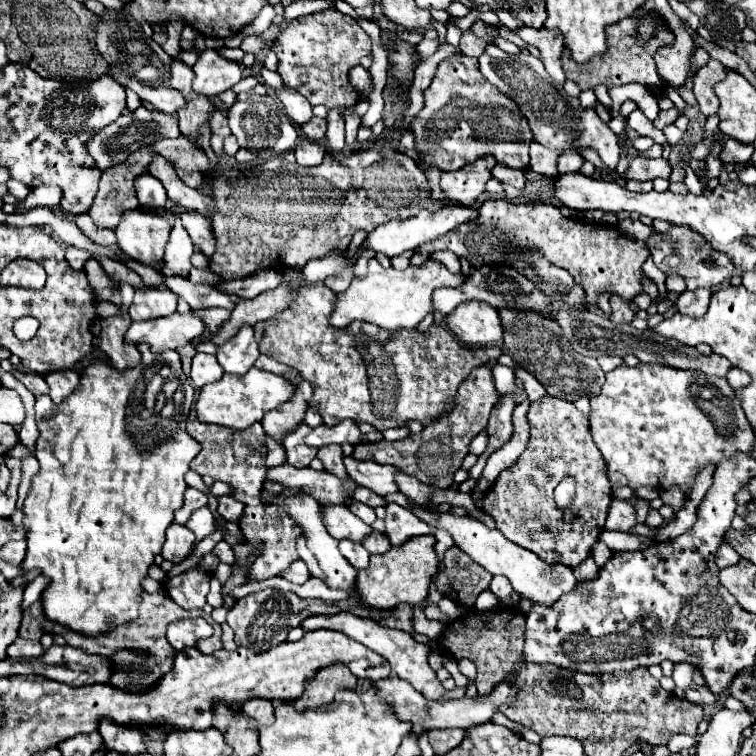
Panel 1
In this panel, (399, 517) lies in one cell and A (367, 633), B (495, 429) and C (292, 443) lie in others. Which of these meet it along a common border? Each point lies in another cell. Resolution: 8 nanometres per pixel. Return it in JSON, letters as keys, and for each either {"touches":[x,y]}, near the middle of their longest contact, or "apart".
{"A":"apart","B":"apart","C":"apart"}

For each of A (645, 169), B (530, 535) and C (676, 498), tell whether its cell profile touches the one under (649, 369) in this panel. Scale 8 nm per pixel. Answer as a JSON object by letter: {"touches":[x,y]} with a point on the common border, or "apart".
{"A":"apart","B":{"touches":[597,446]},"C":{"touches":[676,486]}}

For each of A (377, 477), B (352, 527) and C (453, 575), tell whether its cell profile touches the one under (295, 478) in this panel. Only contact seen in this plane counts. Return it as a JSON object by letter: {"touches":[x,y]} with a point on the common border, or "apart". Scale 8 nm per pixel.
{"A":{"touches":[354,481]},"B":{"touches":[333,503]},"C":"apart"}

